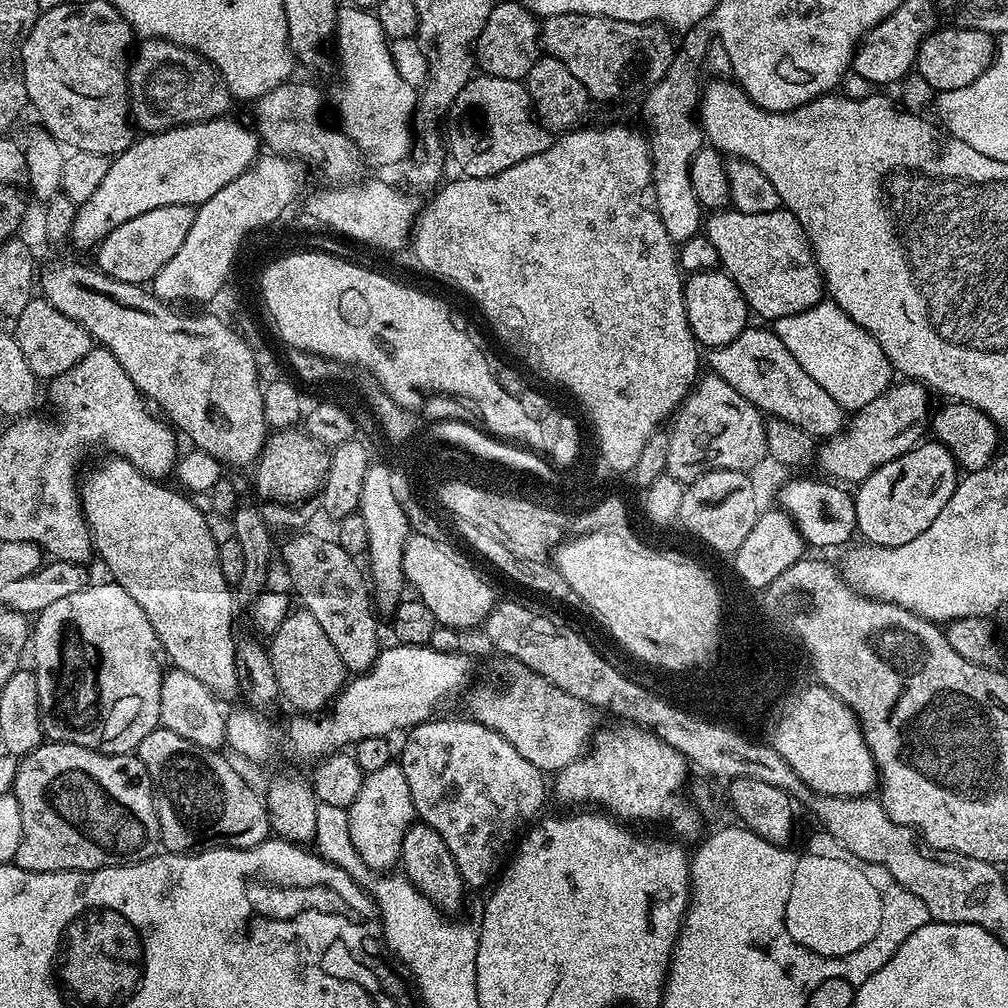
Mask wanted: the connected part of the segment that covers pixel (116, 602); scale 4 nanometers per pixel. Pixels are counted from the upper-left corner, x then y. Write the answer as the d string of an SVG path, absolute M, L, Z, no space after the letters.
M85 583L82 590L46 606L31 625L30 667L38 682L38 710L45 737L58 744L86 746L102 754L135 753L136 747L160 724L162 678L166 657L146 610L121 584Z

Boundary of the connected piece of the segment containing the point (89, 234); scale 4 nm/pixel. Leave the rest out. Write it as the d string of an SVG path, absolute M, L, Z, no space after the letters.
M222 115L216 120L200 120L197 124L183 124L170 130L149 132L133 139L127 150L109 163L102 186L86 203L79 205L70 233L80 248L95 249L110 234L112 228L146 214L158 206L190 204L199 206L222 186L234 182L238 174L245 172L258 159L262 141L251 127L228 120Z

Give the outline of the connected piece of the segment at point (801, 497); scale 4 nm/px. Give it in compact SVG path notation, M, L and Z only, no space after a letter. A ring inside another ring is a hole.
M820 480L786 481L780 488L779 507L799 524L805 545L843 549L849 543L847 540L857 535L854 496L839 483Z

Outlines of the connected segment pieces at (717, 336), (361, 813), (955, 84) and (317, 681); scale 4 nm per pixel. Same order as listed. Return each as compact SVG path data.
M701 270L691 273L684 280L684 305L686 318L690 322L690 330L697 345L708 350L734 342L734 338L738 338L738 334L742 334L750 324L750 309L746 298L723 270Z
M393 762L382 766L382 770L367 773L362 790L358 790L358 798L354 798L346 811L350 842L354 842L354 850L362 854L362 862L377 870L395 869L400 859L404 831L417 819L414 802L410 798L410 786L399 763Z
M937 27L920 43L916 55L915 71L924 78L937 93L958 90L970 86L992 64L996 54L996 40L989 32L978 29Z
M303 607L289 611L288 617L278 626L267 645L274 676L280 687L280 696L300 714L316 714L344 689L346 669L338 650L330 643L330 634L322 631L322 625Z

